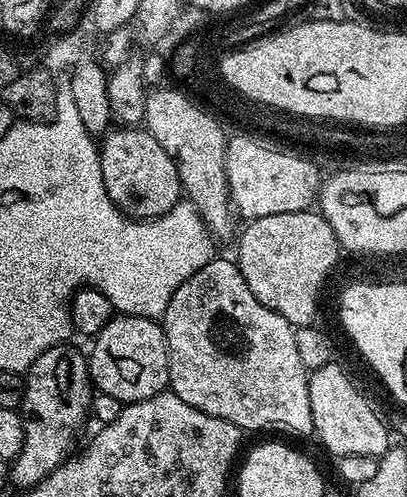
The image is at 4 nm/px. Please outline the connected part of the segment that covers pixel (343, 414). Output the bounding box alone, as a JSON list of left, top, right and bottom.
[309,361,391,458]

